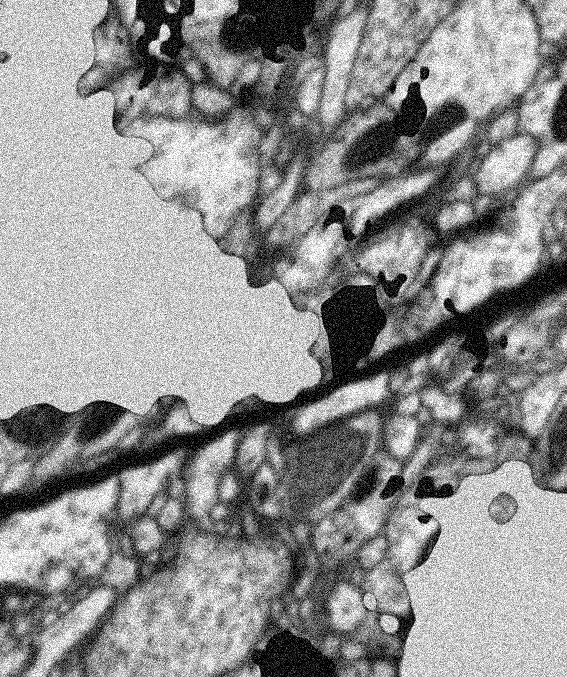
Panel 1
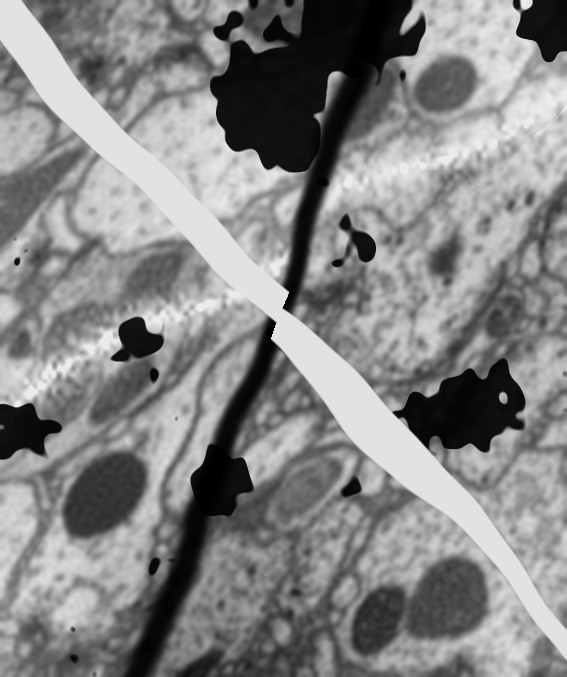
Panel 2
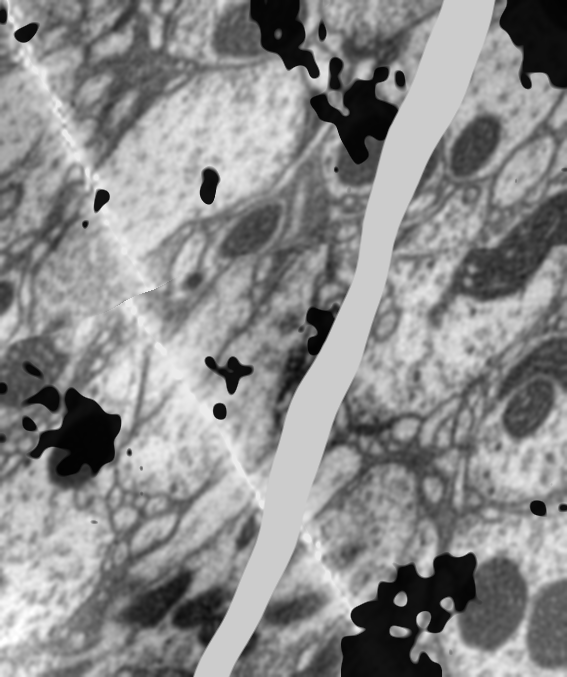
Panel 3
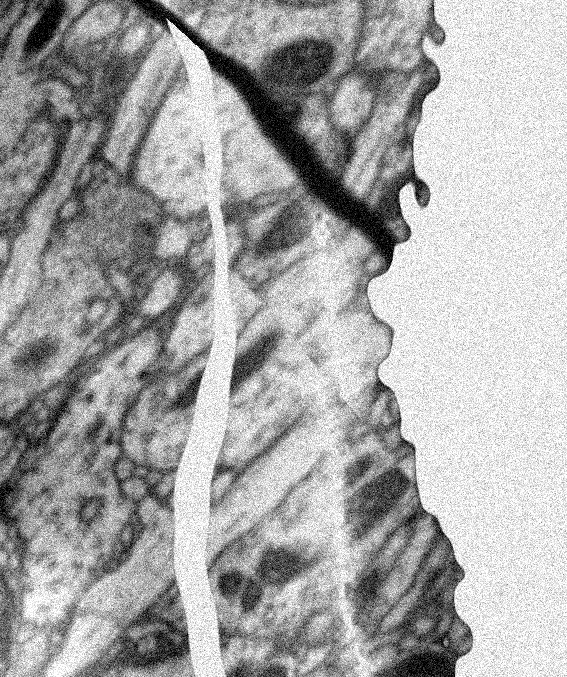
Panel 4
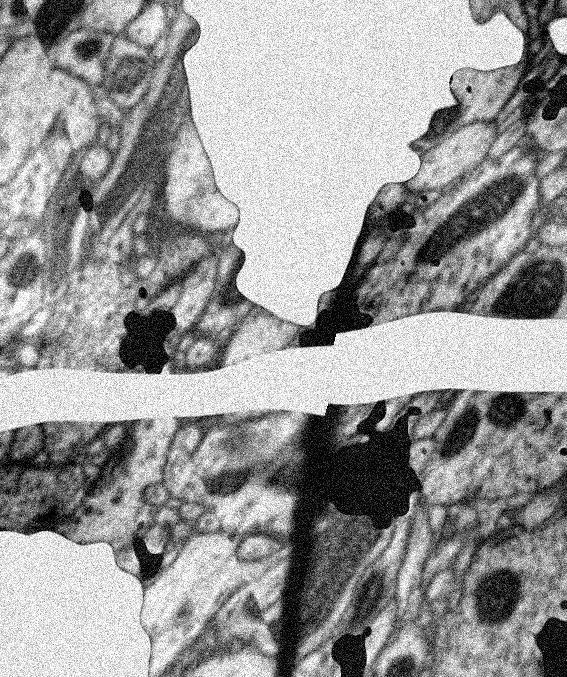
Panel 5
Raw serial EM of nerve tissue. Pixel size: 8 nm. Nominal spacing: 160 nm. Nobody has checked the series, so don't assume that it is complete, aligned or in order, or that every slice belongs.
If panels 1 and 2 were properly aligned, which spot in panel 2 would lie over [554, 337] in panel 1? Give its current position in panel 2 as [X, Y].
[562, 367]

